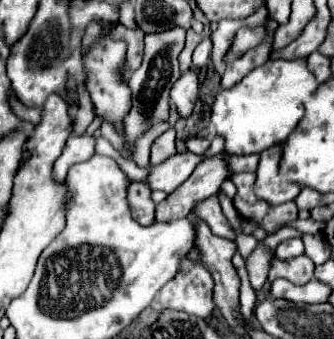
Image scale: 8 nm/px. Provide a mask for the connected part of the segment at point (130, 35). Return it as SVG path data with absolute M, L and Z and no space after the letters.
M117 25L113 31L113 37L127 41L127 75L137 69L143 61L143 31L133 31L123 25Z

